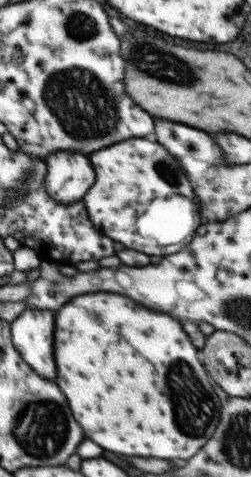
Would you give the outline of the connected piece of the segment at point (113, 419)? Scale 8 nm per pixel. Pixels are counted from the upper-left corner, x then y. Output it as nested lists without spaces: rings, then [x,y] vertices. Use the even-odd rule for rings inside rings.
[[[116,293],[78,295],[55,311],[56,383],[66,395],[68,407],[84,433],[90,435],[90,439],[94,439],[102,449],[136,457],[188,460],[212,437],[221,418],[223,402],[211,385],[200,351],[192,344],[180,321],[168,317],[168,314],[150,311]],[[170,397],[194,397],[194,401],[202,403],[202,413],[196,403],[188,401],[188,417],[174,419],[174,399]]]

